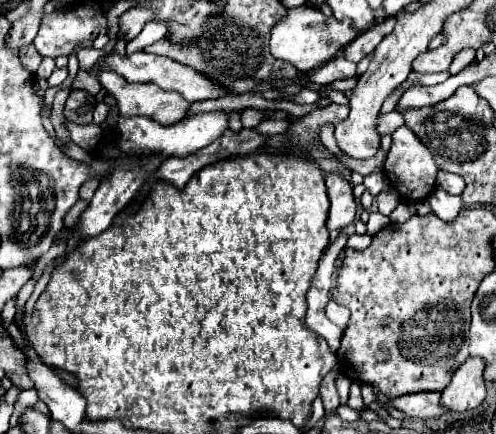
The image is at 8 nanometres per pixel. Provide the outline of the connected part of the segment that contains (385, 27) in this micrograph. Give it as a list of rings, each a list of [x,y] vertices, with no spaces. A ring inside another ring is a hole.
[[[387,16],[385,20],[371,26],[345,48],[345,58],[351,62],[359,62],[363,56],[375,50],[375,46],[393,30],[393,26],[395,26],[395,16]]]

